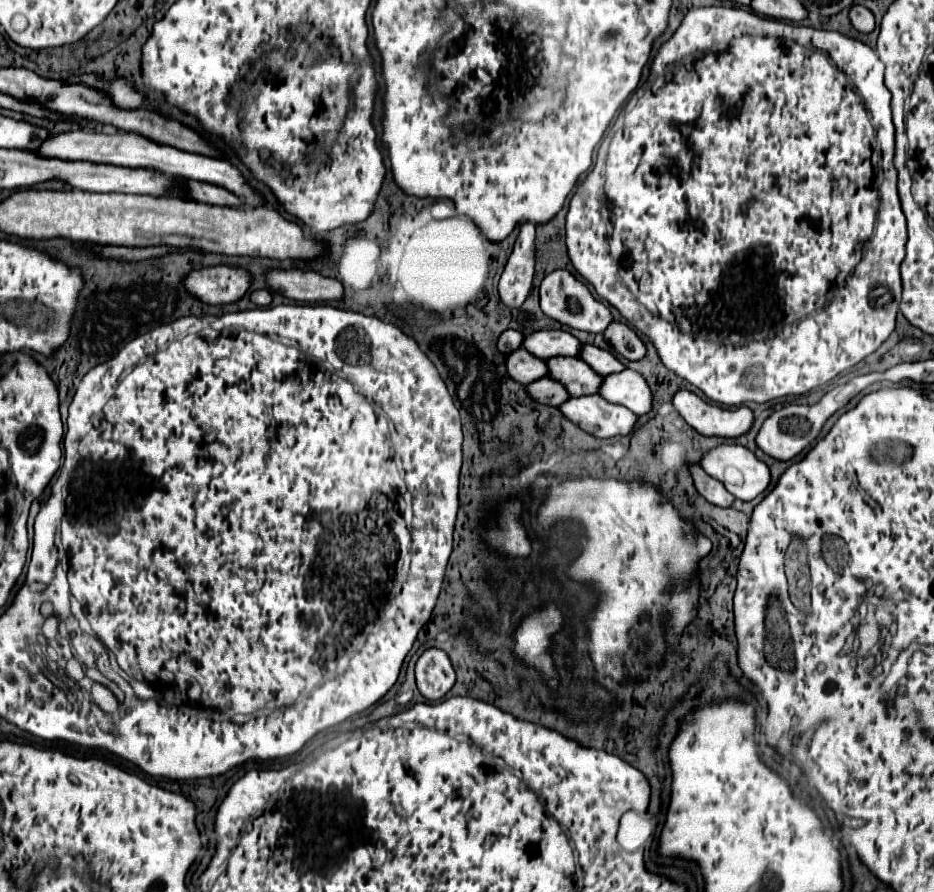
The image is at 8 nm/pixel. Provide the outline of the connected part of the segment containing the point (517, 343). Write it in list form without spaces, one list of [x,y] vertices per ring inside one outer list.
[[[509,329],[509,331],[505,331],[505,335],[501,335],[497,347],[501,347],[501,351],[505,351],[509,355],[511,351],[517,351],[523,345],[523,339],[525,339],[523,333]]]

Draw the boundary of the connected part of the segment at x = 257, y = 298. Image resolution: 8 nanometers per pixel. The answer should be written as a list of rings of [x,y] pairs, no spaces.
[[[259,289],[259,291],[253,291],[251,293],[251,301],[259,307],[267,307],[271,301],[273,301],[273,293],[269,289]]]

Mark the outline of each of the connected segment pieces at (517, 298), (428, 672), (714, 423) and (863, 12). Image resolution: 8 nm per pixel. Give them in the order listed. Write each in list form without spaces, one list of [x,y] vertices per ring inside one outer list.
[[[523,223],[513,253],[499,281],[499,295],[507,307],[521,307],[535,275],[535,225]]]
[[[429,649],[419,657],[415,665],[415,677],[419,693],[429,701],[441,699],[455,683],[451,661],[441,649]]]
[[[687,389],[675,393],[673,405],[681,413],[681,417],[705,437],[717,435],[725,439],[735,439],[745,435],[755,421],[755,415],[747,405],[725,409],[703,401]]]
[[[853,5],[851,11],[849,11],[849,19],[851,19],[853,27],[859,33],[871,33],[875,29],[875,17],[873,17],[873,13],[867,7],[863,7],[863,5]]]

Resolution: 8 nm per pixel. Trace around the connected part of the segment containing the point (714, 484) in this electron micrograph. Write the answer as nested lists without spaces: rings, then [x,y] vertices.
[[[693,465],[693,467],[691,467],[691,475],[693,475],[693,481],[695,481],[697,491],[699,491],[709,503],[713,503],[713,505],[717,505],[717,507],[723,507],[723,509],[733,505],[735,497],[723,487],[721,481],[713,479],[711,475],[707,475],[699,465]]]

